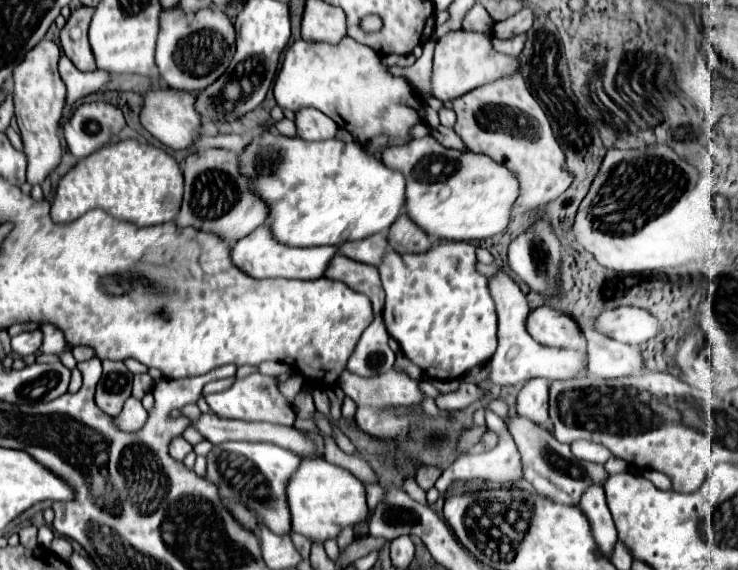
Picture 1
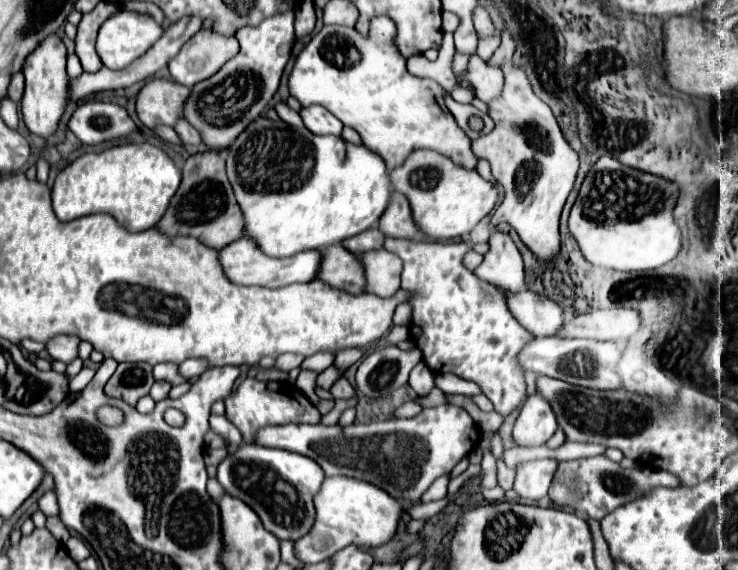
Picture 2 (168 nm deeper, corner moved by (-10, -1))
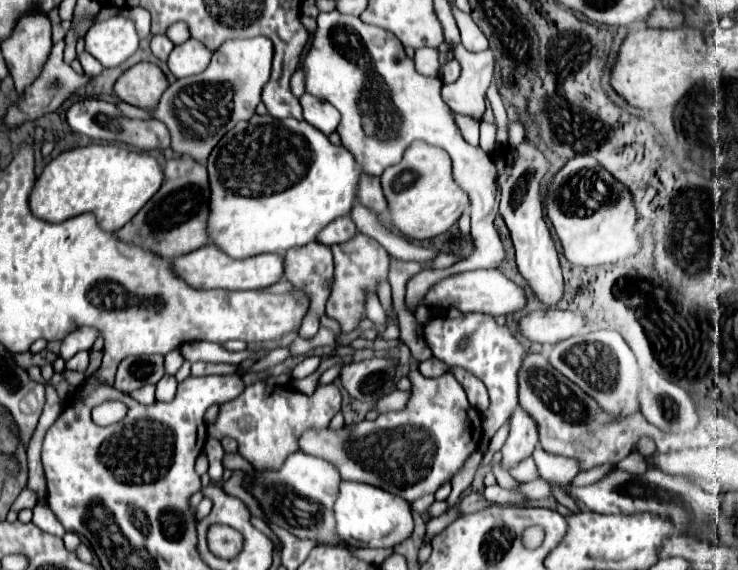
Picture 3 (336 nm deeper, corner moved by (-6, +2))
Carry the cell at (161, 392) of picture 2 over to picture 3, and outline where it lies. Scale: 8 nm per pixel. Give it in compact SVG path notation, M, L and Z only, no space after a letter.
M164 374L164 378L156 384L156 400L160 402L170 402L176 394L176 378L170 374Z

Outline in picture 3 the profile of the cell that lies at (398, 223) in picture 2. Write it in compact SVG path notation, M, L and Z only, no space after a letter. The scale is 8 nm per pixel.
M360 174L360 186L356 190L356 198L360 204L370 208L378 216L384 216L388 212L388 204L382 194L382 188L380 188L380 178Z

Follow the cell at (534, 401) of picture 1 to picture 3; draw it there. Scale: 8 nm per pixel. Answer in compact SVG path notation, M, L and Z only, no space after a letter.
M520 408L512 412L510 418L510 436L502 446L502 462L504 470L514 468L518 462L528 458L538 444L538 428L534 420Z

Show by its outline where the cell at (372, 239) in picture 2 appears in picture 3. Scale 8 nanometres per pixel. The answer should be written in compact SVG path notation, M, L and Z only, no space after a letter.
M344 216L344 218L336 218L336 222L330 222L324 230L320 230L316 242L332 246L350 240L354 234L356 234L356 224L348 216Z

